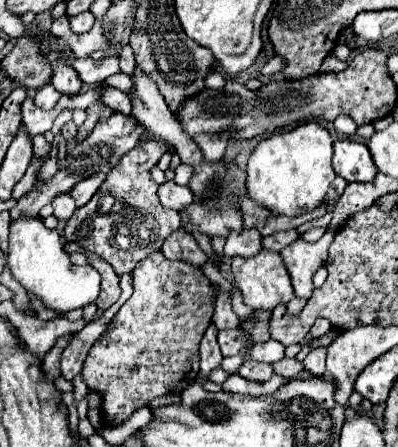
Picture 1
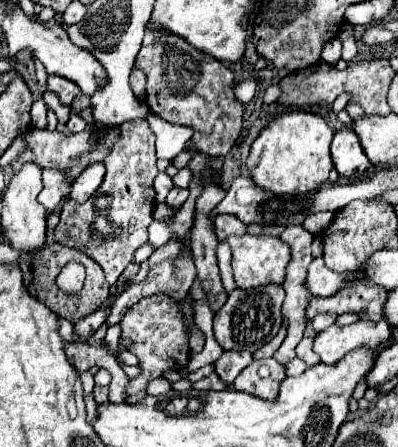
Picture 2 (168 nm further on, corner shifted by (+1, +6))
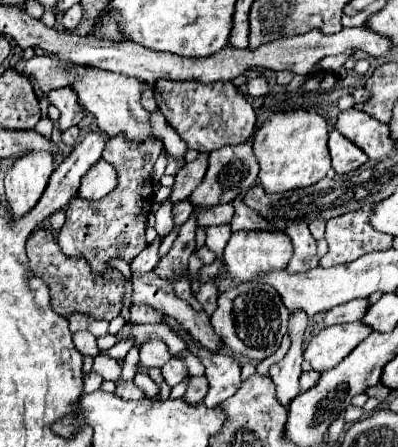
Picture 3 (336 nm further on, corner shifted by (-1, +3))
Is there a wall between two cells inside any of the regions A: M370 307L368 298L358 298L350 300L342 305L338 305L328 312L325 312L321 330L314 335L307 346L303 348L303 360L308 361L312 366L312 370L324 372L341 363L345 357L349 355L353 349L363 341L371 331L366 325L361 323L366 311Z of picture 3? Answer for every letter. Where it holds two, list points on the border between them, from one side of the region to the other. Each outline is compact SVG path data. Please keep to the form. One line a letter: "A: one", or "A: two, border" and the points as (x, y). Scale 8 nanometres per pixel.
A: two, border (360, 322), (350, 321), (324, 326)

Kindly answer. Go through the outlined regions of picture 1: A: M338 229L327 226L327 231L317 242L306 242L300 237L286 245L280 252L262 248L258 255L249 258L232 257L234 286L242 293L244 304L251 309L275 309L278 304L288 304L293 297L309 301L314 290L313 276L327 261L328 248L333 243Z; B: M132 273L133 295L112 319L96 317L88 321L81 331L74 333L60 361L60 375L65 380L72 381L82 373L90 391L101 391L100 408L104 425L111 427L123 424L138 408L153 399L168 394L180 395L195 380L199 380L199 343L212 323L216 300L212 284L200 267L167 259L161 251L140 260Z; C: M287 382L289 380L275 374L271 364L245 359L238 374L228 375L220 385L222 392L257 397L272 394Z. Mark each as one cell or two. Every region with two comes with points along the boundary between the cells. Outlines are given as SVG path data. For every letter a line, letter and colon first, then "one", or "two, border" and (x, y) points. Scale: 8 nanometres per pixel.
A: two, border (280, 252), (288, 274), (295, 296)
B: two, border (110, 320), (100, 337), (87, 350), (87, 355), (81, 368), (82, 372)
C: two, border (238, 373), (249, 380), (258, 382), (268, 380), (274, 373)

